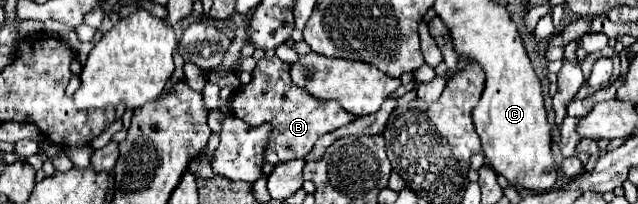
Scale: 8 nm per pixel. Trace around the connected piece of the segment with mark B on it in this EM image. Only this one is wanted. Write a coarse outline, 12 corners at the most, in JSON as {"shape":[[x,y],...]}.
{"shape":[[258,60],[230,112],[272,124],[264,160],[304,158],[356,120],[290,82],[290,64]]}

